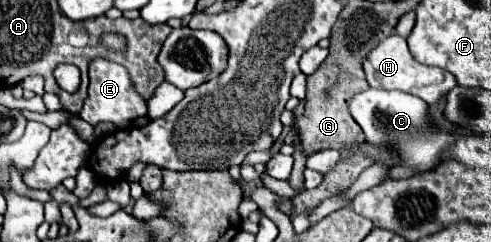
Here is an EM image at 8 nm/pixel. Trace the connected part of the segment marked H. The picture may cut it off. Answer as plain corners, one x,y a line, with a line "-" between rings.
393,34
383,38
371,52
369,56
363,60
363,70
365,70
365,80
371,88
383,88
383,90
401,90
407,94
413,94
421,100
425,100
427,104
435,104
439,102
439,98
443,94
447,94
455,84
455,78
451,76
451,72
443,70
443,68
435,68
435,66
425,66
419,64
409,48
405,38

